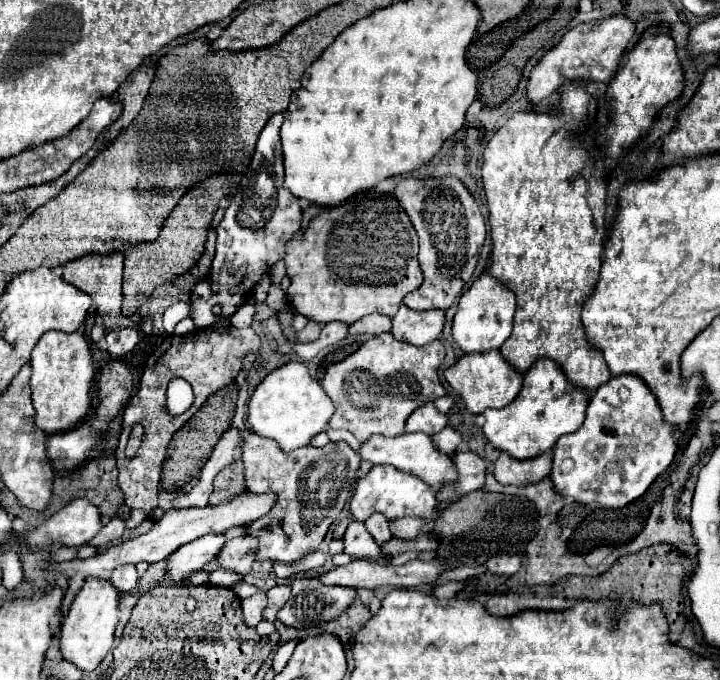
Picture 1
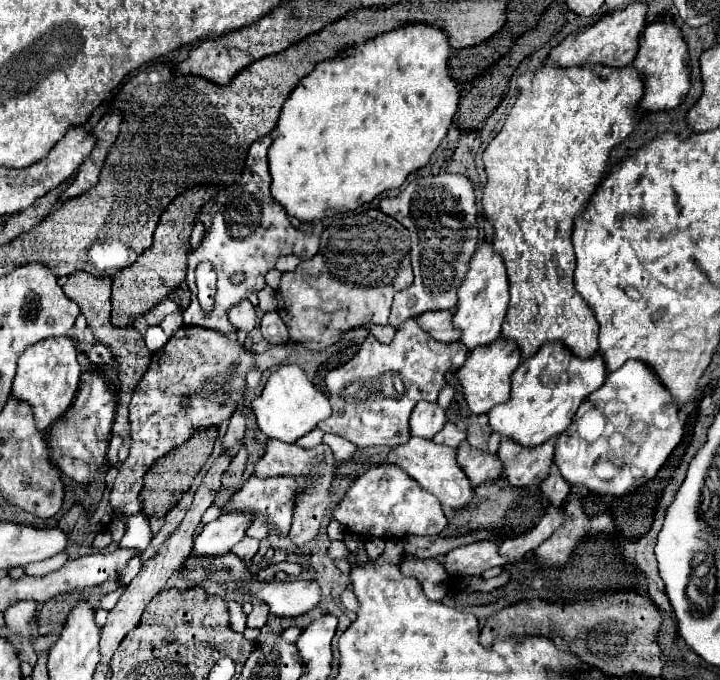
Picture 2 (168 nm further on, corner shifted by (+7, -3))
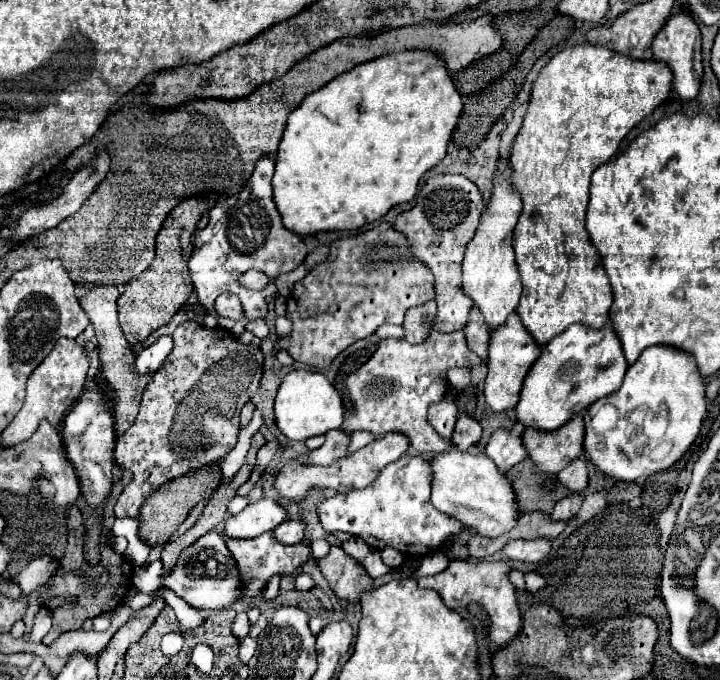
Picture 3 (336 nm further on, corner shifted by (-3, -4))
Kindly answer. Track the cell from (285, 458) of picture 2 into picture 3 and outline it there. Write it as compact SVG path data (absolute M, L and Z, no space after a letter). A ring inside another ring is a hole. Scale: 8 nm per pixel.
M331 430L325 434L325 444L313 452L309 452L303 462L307 464L321 464L321 466L329 466L335 460L341 460L345 456L349 456L349 434L343 430Z

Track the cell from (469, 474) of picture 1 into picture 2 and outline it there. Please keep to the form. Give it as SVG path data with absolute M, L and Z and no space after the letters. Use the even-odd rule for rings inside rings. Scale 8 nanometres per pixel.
M473 447L459 449L457 461L473 487L495 481L501 475L501 461L497 459L495 453L489 453L489 451L479 451Z

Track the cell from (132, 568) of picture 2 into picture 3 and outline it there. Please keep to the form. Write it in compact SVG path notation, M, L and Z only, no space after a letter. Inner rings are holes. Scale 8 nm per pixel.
M215 530L207 532L207 536L201 536L189 548L185 548L183 554L179 554L175 568L169 574L163 572L161 560L155 560L147 568L135 568L131 582L139 592L157 592L161 588L169 588L181 600L185 600L189 606L203 608L203 610L211 610L211 608L221 610L239 600L239 596L237 596L237 590L239 590L237 566L233 562L231 552L227 550L223 538Z

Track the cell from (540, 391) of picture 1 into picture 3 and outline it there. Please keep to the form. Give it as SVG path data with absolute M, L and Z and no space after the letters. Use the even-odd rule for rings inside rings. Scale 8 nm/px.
M571 324L567 332L561 332L543 346L541 356L531 366L517 404L517 420L537 430L557 430L571 420L573 414L619 390L627 368L629 364L623 356L623 348L619 348L619 340L615 340L611 326L595 332L595 328Z

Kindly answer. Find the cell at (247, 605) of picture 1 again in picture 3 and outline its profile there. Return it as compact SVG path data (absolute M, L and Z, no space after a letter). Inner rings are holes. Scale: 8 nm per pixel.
M239 612L239 614L235 616L235 620L233 620L233 624L231 624L231 630L235 632L235 636L237 636L239 640L247 636L247 632L249 632L249 620L247 620L247 614L245 614L245 612Z

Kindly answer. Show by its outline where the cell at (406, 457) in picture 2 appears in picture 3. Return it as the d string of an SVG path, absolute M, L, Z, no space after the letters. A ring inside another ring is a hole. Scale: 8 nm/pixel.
M449 450L431 458L433 466L433 494L431 502L437 510L445 512L451 518L463 522L463 526L475 530L485 538L497 538L509 532L521 512L511 480L505 472L499 472L495 462L485 454L469 454L459 450Z

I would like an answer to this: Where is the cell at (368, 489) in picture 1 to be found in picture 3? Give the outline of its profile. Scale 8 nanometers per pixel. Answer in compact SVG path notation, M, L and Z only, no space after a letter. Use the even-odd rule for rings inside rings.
M423 456L401 458L385 466L375 482L361 490L335 494L319 504L319 522L327 534L347 532L365 540L371 548L395 548L407 556L423 556L449 542L463 530L459 520L439 512L431 504L431 462Z

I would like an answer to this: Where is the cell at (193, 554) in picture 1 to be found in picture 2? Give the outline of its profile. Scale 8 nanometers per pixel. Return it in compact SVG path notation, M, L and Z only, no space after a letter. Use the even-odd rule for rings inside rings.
M229 513L207 523L199 535L195 535L193 555L197 557L221 557L231 551L235 543L245 537L245 529L253 521L245 513Z

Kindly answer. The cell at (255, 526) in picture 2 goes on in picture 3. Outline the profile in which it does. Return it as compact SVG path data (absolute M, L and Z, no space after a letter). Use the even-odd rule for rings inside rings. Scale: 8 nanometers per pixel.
M285 520L273 530L275 540L281 544L299 544L305 540L305 522L303 520Z

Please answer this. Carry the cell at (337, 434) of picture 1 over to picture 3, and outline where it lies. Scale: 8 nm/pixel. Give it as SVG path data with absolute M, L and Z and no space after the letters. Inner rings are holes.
M353 432L353 434L351 434L351 446L349 446L349 450L355 452L355 450L371 444L373 440L375 440L375 436L373 436L371 432Z

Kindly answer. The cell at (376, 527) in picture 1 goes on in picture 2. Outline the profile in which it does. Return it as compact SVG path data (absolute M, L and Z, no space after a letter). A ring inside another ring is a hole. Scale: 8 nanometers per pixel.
M373 537L373 539L367 539L367 543L365 543L365 551L367 551L369 557L379 557L383 553L383 549L385 549L385 541L383 539Z

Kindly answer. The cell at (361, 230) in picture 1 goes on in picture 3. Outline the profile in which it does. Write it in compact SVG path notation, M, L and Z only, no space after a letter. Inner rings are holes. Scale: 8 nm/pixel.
M379 224L357 236L345 236L331 244L331 254L325 262L317 264L301 282L295 284L295 292L287 298L287 318L293 322L293 330L279 338L273 348L273 356L279 350L287 350L297 362L315 368L327 368L337 354L357 340L369 338L381 324L403 324L403 316L409 308L421 306L435 298L433 276L417 260L407 260L407 238L389 224Z

